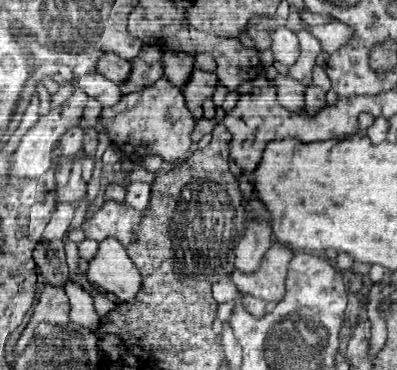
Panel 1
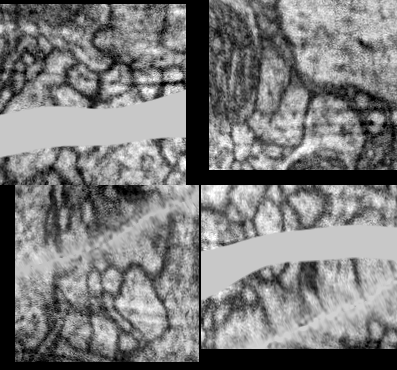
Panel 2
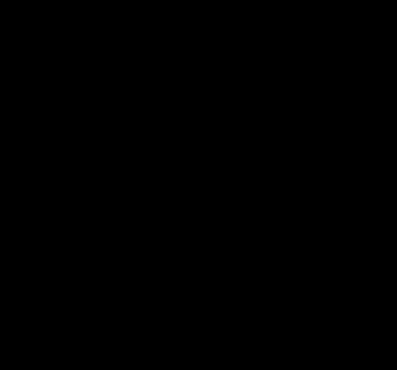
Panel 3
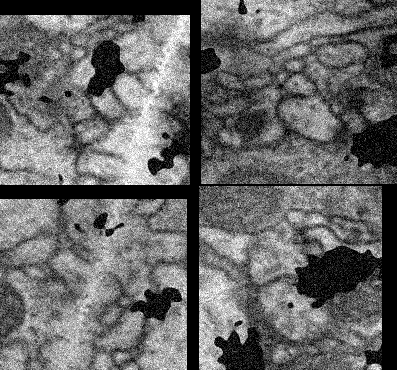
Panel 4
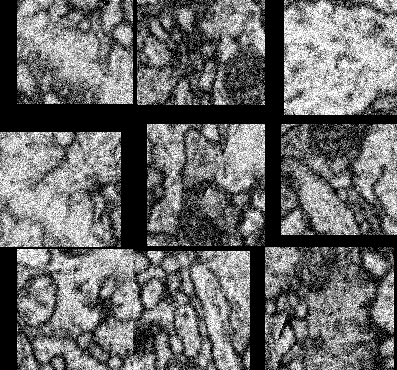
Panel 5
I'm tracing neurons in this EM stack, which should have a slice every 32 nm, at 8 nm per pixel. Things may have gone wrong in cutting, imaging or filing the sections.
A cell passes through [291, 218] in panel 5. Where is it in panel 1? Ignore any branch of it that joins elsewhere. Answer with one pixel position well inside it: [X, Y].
[114, 69]

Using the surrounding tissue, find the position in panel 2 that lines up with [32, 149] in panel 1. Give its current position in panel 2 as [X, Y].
[17, 163]

